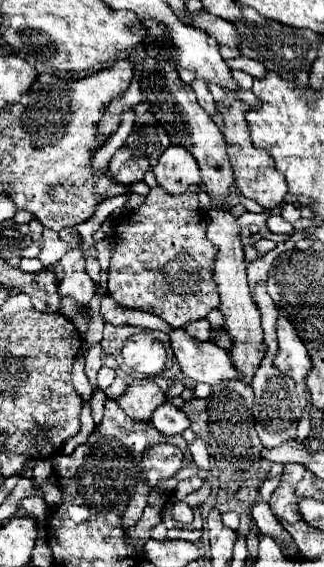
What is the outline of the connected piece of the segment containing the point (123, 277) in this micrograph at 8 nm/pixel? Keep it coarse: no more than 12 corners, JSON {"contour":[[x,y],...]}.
{"contour":[[200,187],[114,229],[108,293],[184,327],[220,305]]}

